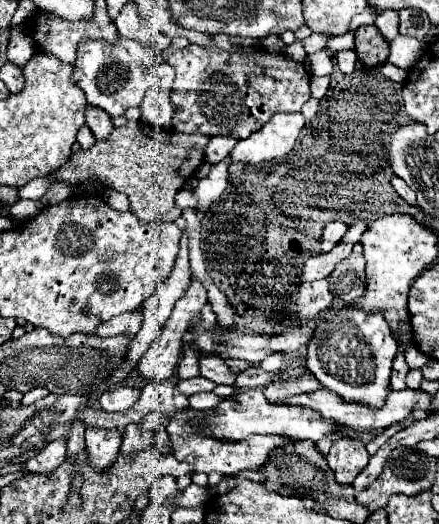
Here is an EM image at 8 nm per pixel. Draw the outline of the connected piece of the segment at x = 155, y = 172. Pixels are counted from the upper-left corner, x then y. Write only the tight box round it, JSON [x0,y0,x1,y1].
[49,120,209,222]

